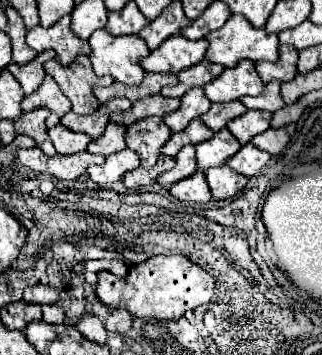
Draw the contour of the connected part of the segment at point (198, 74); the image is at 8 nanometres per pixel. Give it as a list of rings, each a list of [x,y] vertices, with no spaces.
[[[201,60],[199,64],[179,72],[179,82],[177,86],[167,86],[167,88],[161,88],[161,94],[163,96],[173,96],[173,98],[181,98],[187,90],[195,88],[195,86],[205,86],[209,84],[211,80],[215,80],[219,74],[221,74],[223,66],[219,64],[211,64],[209,60]]]

